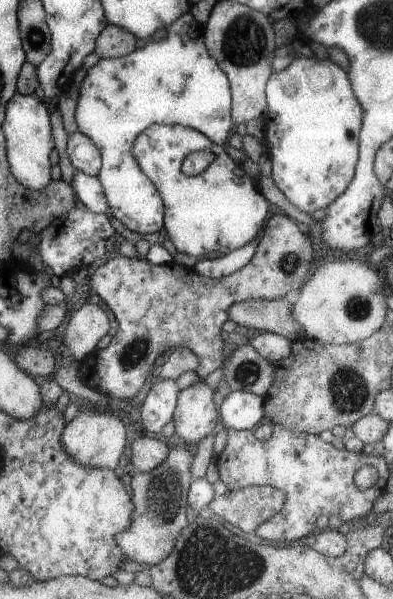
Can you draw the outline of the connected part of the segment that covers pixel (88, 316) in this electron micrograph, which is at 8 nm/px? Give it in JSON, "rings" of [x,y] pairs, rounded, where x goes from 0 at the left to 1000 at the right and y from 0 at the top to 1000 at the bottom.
{"rings":[[[214,508],[181,524],[165,553],[165,576],[198,606],[237,593],[252,568],[272,559],[282,546],[272,524],[247,508]]]}

